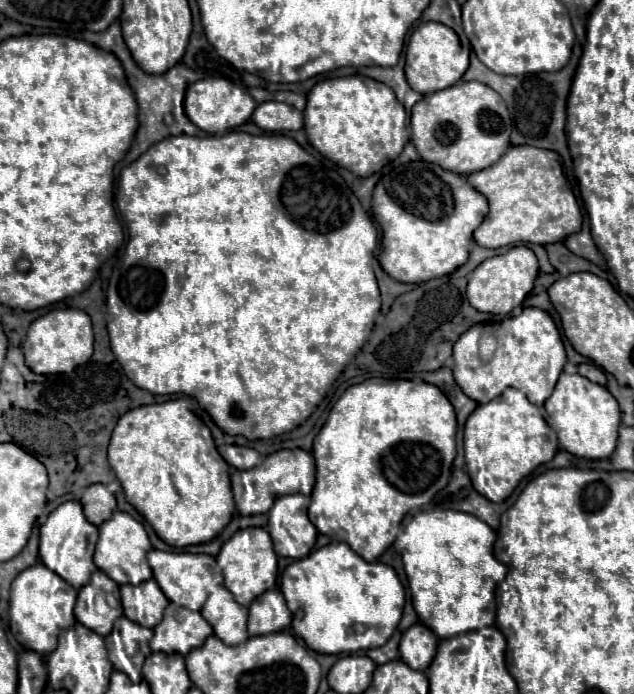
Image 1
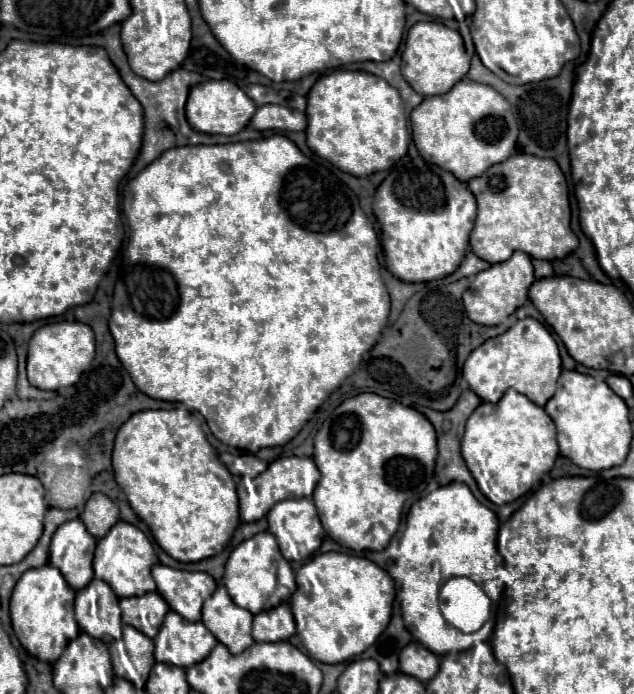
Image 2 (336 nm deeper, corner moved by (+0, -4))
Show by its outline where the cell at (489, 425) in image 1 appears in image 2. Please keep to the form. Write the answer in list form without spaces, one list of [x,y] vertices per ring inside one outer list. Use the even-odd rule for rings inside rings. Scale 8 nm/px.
[[[507,390],[503,398],[497,404],[491,402],[481,402],[475,412],[469,416],[465,434],[461,440],[461,454],[467,462],[467,468],[471,470],[473,478],[479,484],[479,490],[493,502],[493,504],[507,504],[529,492],[545,472],[549,472],[555,464],[555,458],[559,454],[557,448],[557,438],[555,438],[555,424],[547,416],[547,412],[533,404],[527,396]]]

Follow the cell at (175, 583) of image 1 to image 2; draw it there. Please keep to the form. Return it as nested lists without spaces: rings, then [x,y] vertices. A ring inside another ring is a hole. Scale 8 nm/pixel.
[[[163,564],[153,566],[153,580],[171,610],[185,620],[201,620],[203,602],[217,588],[215,580],[205,572],[185,572]]]

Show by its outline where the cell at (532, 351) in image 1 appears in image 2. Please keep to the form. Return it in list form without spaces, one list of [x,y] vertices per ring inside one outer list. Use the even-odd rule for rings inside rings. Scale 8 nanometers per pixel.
[[[523,318],[515,326],[511,326],[505,334],[495,336],[475,348],[465,366],[463,378],[469,382],[469,388],[483,402],[501,400],[507,388],[513,388],[533,400],[537,406],[545,406],[547,400],[555,394],[555,384],[561,374],[561,356],[555,338],[551,332],[533,318]]]

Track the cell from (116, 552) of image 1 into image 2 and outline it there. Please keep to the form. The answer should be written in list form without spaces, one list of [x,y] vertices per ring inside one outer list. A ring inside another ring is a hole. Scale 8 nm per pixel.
[[[117,522],[111,528],[109,536],[105,536],[97,542],[97,550],[95,550],[95,558],[93,558],[95,578],[105,580],[119,598],[143,596],[145,592],[153,592],[155,590],[153,578],[151,578],[153,564],[157,564],[157,556],[155,556],[151,542],[139,528],[135,528],[129,522]]]

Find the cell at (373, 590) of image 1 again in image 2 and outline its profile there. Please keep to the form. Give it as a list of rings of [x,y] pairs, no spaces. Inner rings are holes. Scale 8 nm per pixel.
[[[343,552],[317,554],[295,574],[297,592],[291,598],[291,610],[297,624],[297,636],[313,660],[323,664],[341,664],[365,652],[387,628],[395,588],[391,576],[375,562]]]

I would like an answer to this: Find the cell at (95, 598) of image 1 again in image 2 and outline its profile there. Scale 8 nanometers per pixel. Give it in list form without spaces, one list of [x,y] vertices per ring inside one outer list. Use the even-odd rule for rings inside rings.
[[[91,580],[89,586],[77,592],[75,620],[83,632],[105,644],[121,638],[119,598],[103,580]]]

